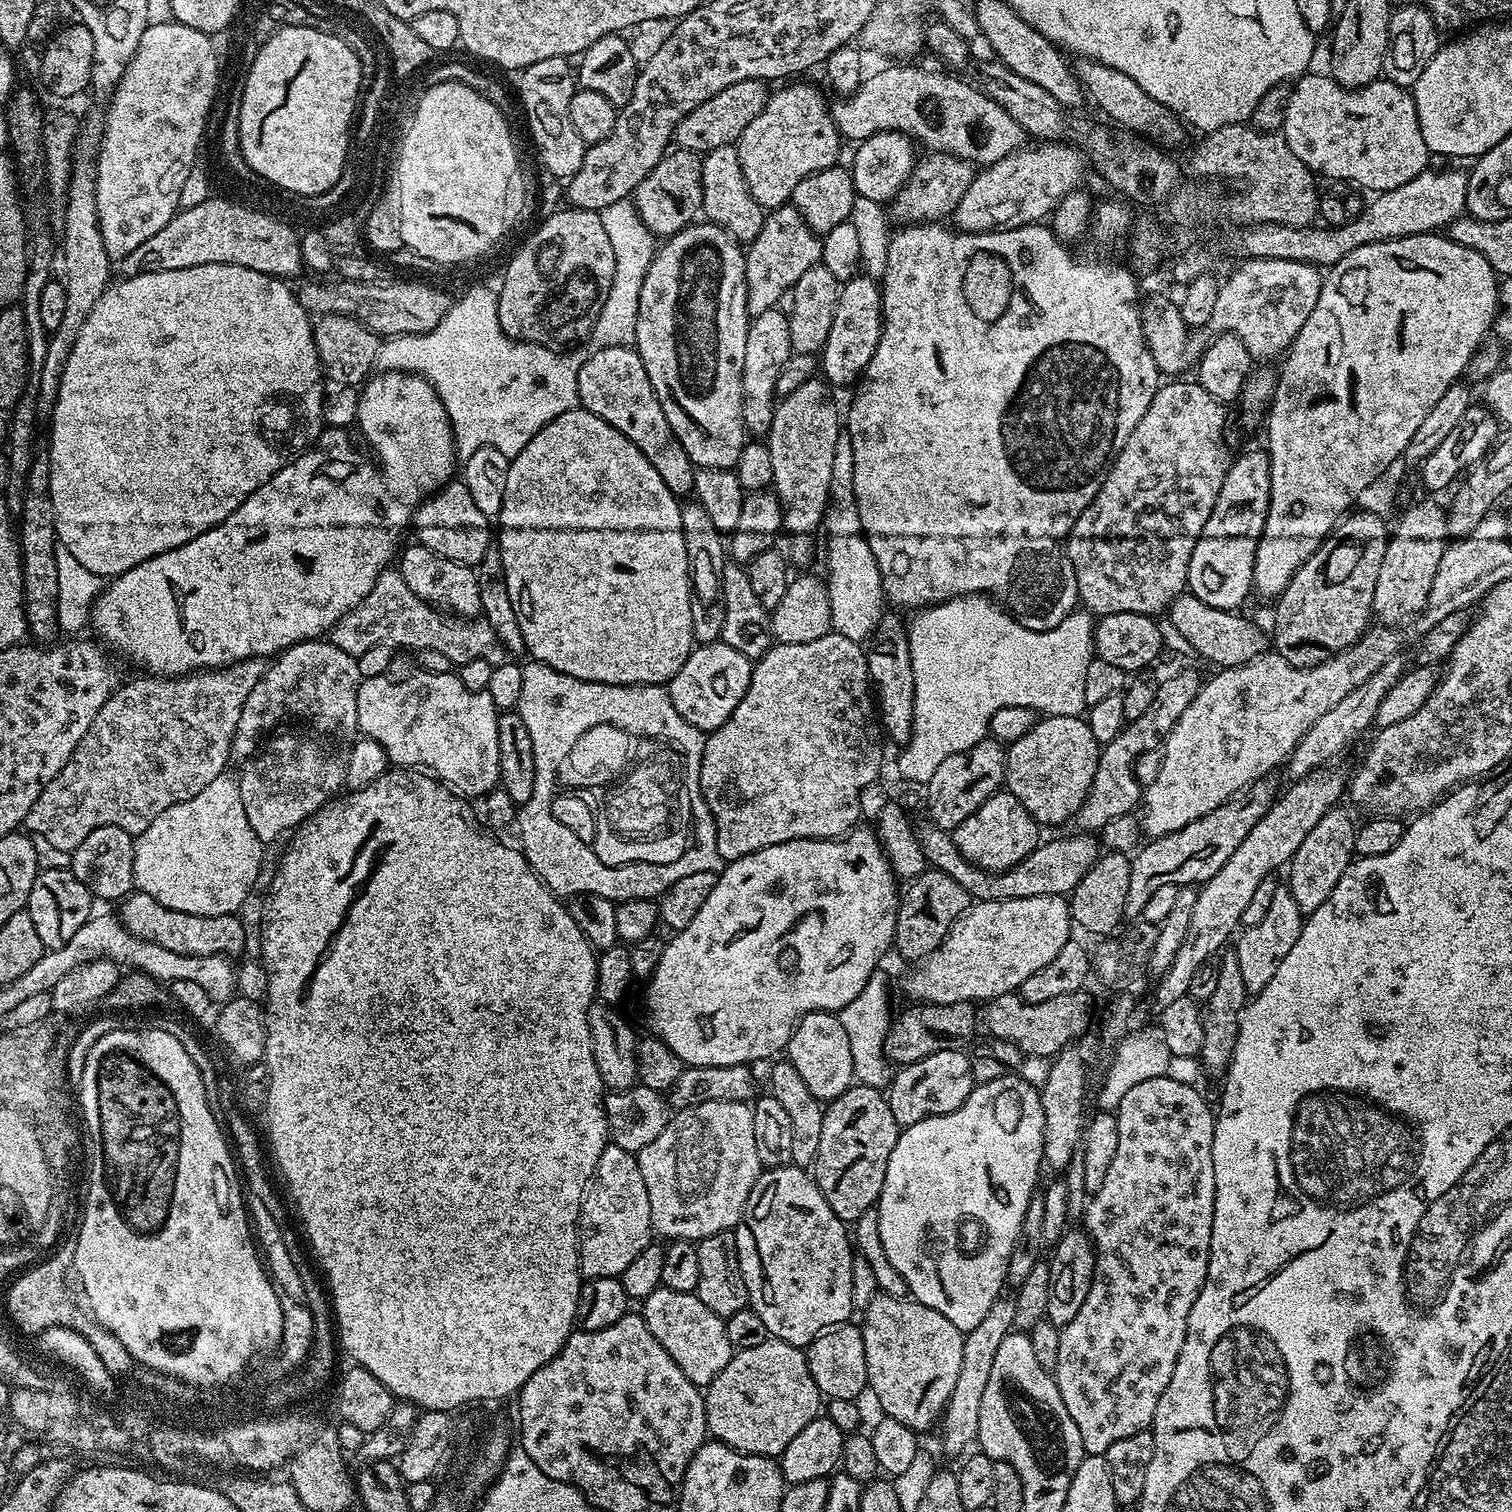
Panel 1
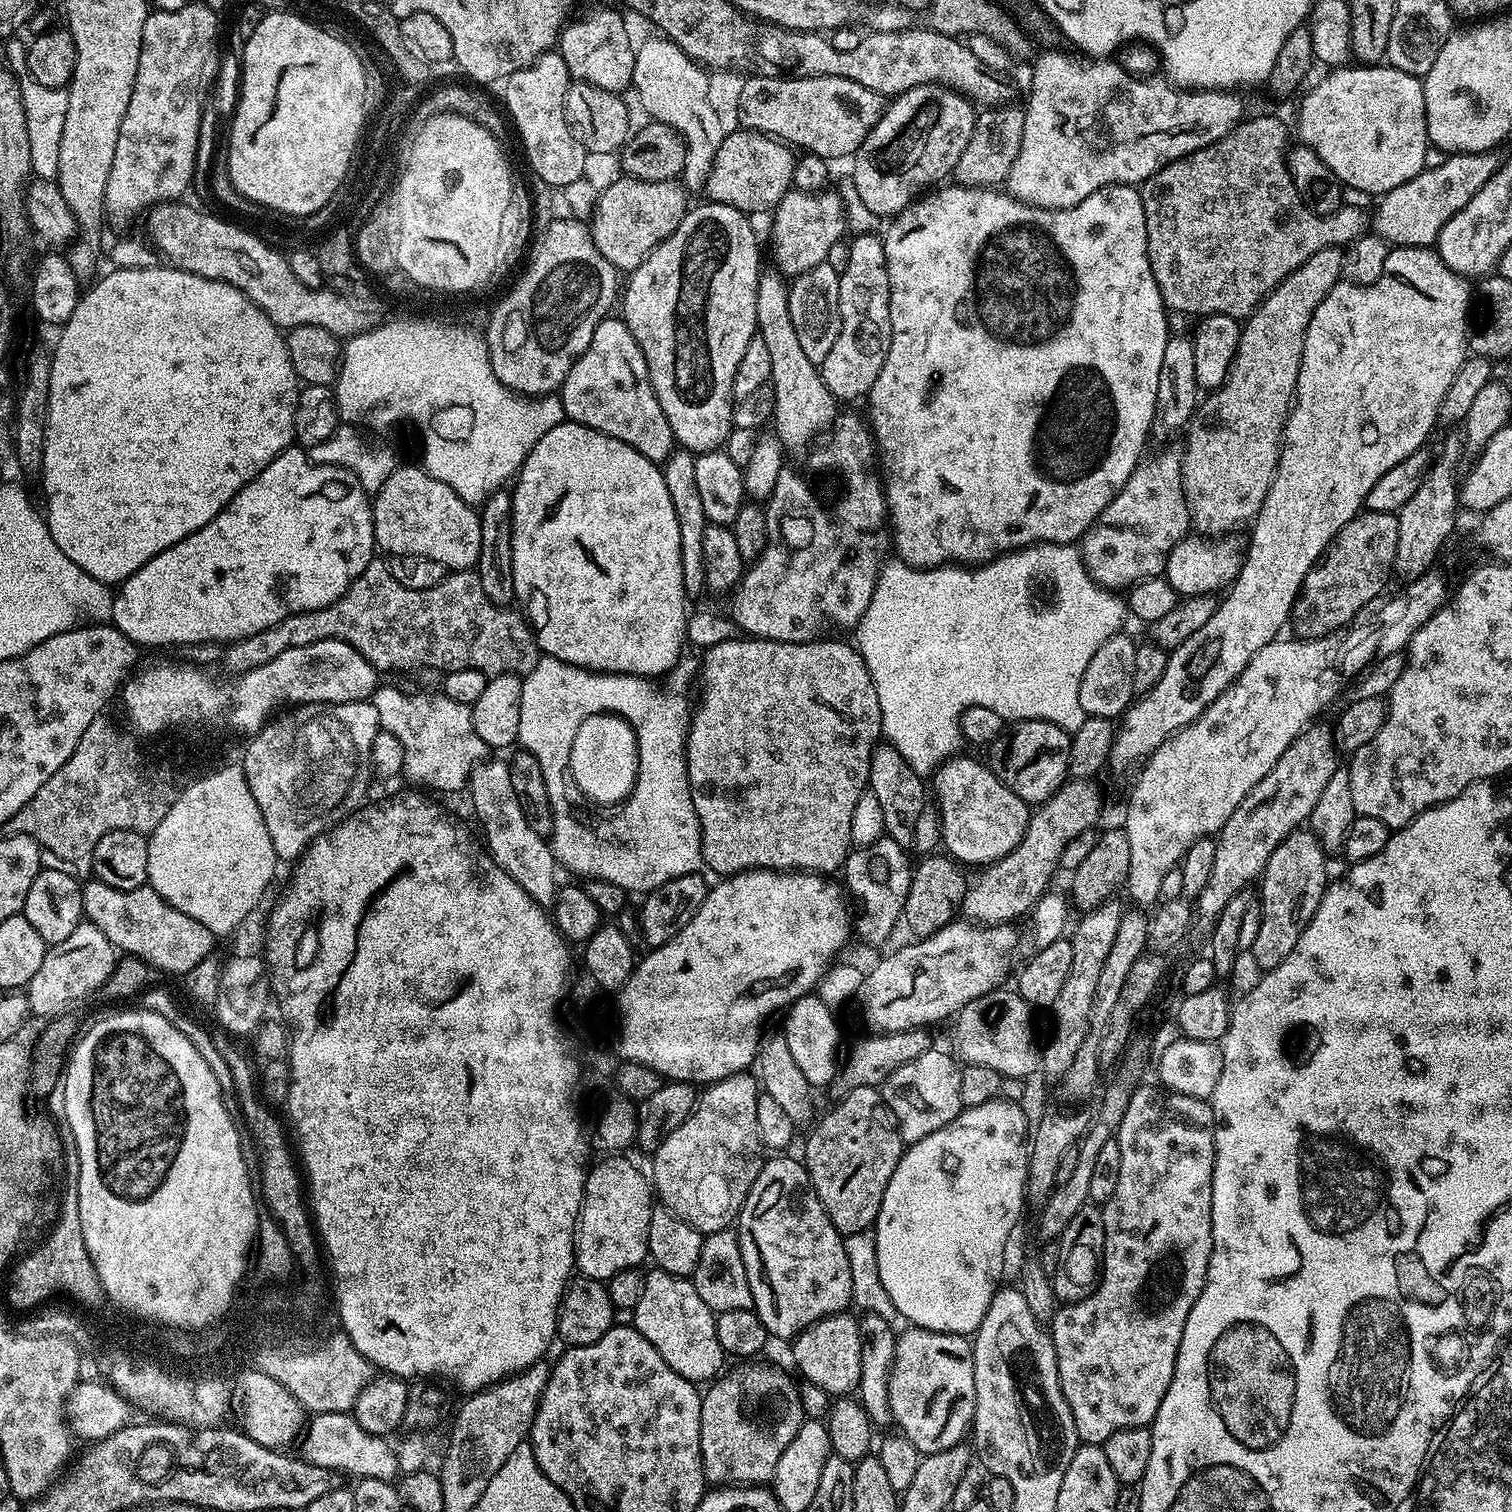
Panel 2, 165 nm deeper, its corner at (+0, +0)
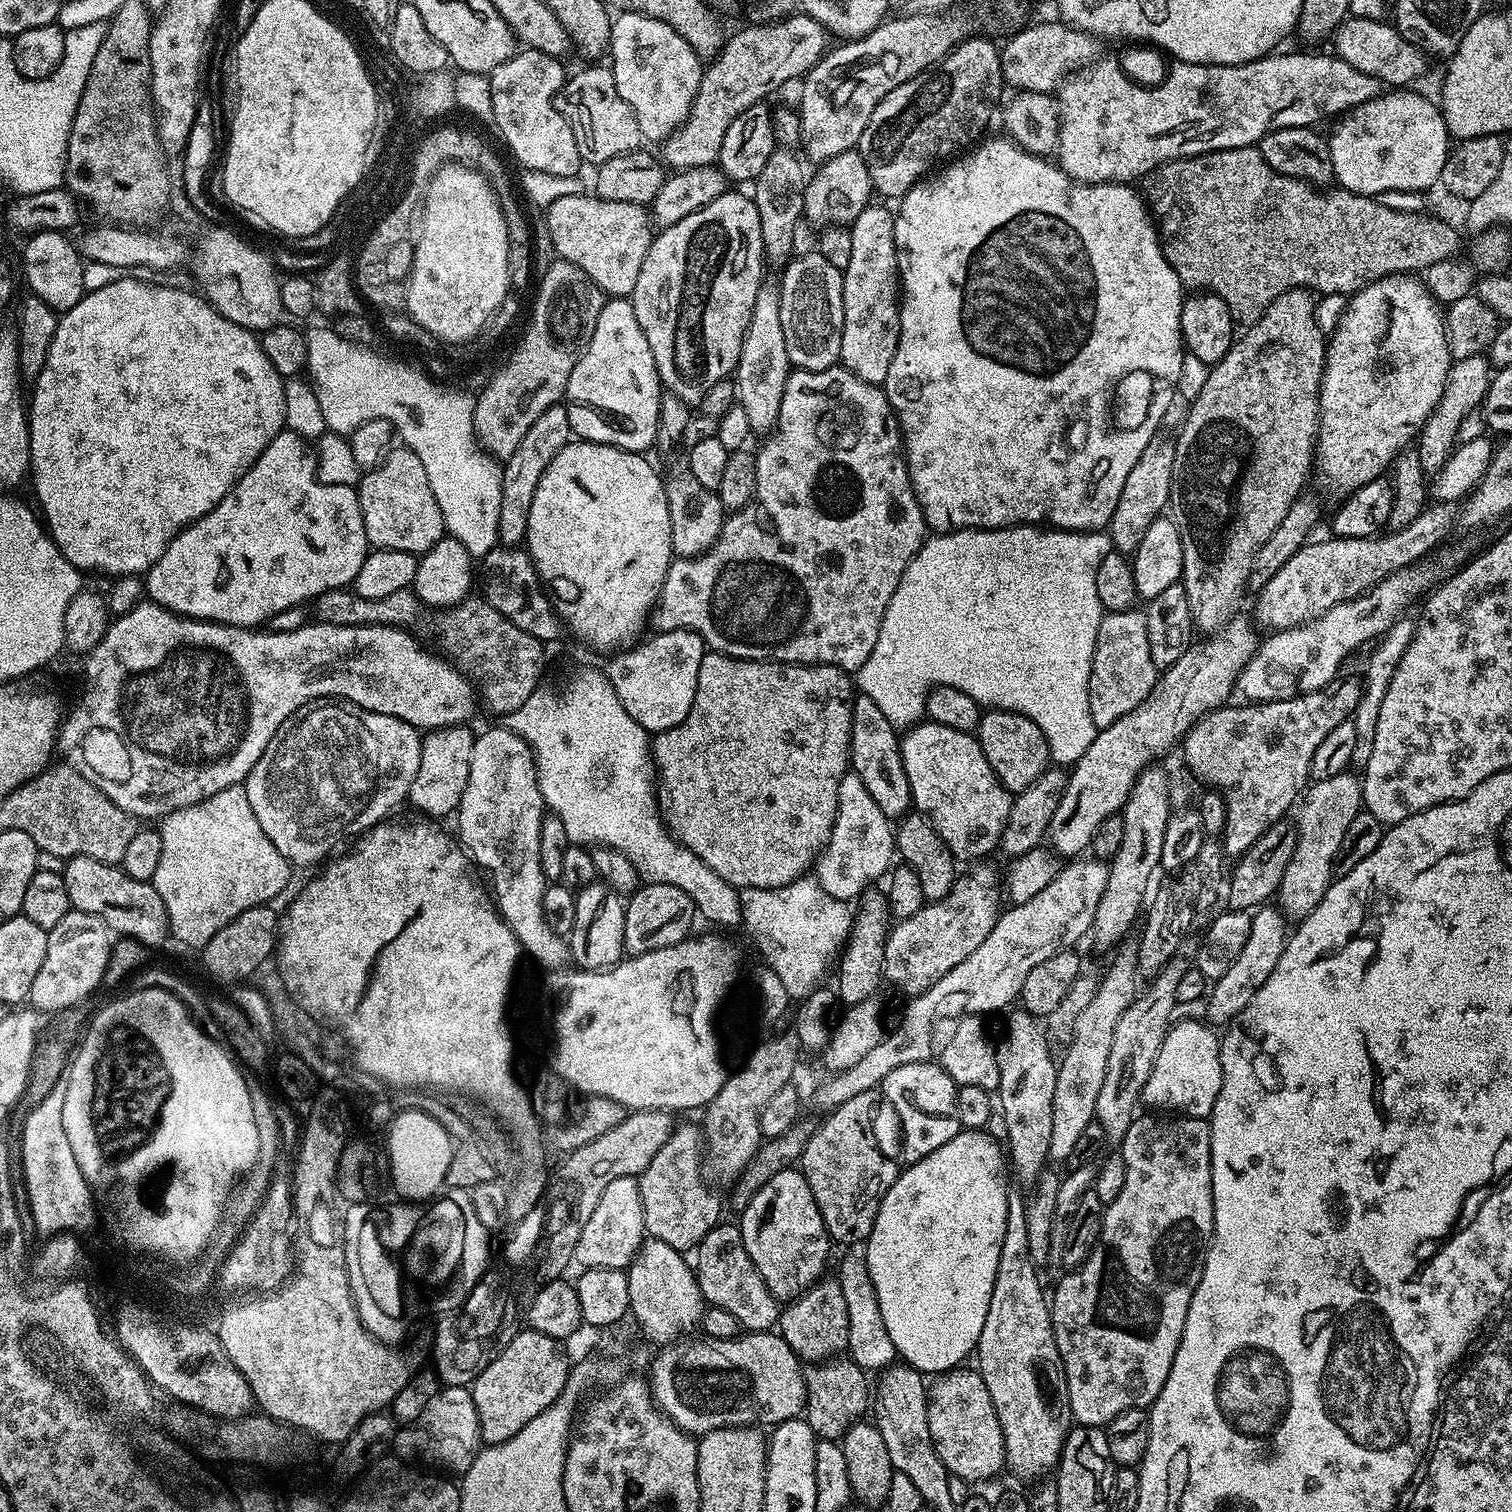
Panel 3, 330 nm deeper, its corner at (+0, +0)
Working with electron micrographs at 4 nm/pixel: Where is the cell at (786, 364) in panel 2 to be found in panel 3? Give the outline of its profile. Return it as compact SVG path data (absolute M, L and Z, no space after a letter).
M777 147L775 152L766 158L766 166L754 178L756 192L751 193L751 198L756 203L758 210L758 226L762 226L762 246L764 247L764 259L776 270L782 270L788 261L793 259L796 248L796 227L802 224L804 214L804 186L806 172L800 165L795 151L787 147Z

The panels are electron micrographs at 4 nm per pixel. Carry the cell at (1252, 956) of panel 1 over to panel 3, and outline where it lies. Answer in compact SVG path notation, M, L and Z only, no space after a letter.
M1348 775L1312 780L1299 801L1300 813L1294 816L1294 854L1286 866L1286 874L1282 874L1280 888L1274 897L1279 911L1289 921L1299 922L1307 918L1314 906L1322 902L1326 890L1333 882L1332 863L1334 854L1338 854L1338 845L1342 843L1342 834L1346 834L1350 822L1354 822L1354 818L1362 810L1361 781Z

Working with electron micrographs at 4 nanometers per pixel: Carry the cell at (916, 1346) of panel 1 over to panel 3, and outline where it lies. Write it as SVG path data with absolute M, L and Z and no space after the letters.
M957 1366L950 1372L937 1375L931 1381L928 1394L928 1426L930 1438L938 1458L948 1467L951 1475L969 1482L988 1480L1005 1467L1004 1435L1000 1432L998 1416L992 1405L990 1390L986 1390L986 1382L980 1377L979 1371L968 1369L968 1366Z

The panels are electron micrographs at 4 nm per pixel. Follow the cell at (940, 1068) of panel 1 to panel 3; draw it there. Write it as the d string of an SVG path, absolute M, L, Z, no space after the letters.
M914 1062L910 1066L898 1066L898 1070L890 1070L890 1074L886 1074L882 1093L892 1103L892 1108L900 1119L905 1161L915 1162L926 1158L934 1150L938 1150L938 1146L946 1146L950 1138L962 1131L956 1105L957 1087L950 1074L946 1074L946 1070L936 1062Z

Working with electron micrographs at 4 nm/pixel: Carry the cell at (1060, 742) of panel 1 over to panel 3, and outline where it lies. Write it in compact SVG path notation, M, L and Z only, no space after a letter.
M988 710L981 715L978 739L986 762L1009 792L1025 792L1027 788L1050 767L1048 743L1038 726L1028 716L1016 712Z

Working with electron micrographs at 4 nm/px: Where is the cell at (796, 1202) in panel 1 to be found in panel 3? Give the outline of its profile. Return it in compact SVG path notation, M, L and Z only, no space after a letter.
M790 1167L774 1174L739 1216L742 1242L775 1300L791 1302L825 1275L830 1237L803 1172Z

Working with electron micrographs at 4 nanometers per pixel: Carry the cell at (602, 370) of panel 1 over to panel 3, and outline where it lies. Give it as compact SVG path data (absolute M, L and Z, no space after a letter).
M605 299L588 349L578 358L564 391L573 433L579 439L591 440L594 444L612 444L628 452L647 453L647 448L651 449L656 443L661 395L662 385L654 354L650 350L650 342L646 342L646 334L642 334L642 326L638 326L631 299Z

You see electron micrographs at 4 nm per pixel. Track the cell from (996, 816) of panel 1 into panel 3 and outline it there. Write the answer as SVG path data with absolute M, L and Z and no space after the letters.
M921 722L903 733L900 753L906 778L910 782L915 811L934 826L953 857L960 862L976 862L987 857L984 856L987 852L997 851L1014 796L994 774L990 762L986 762L986 754L982 754L979 739L971 732L950 730L950 726Z

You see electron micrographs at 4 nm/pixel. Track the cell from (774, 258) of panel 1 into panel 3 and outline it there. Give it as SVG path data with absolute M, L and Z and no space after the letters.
M859 151L843 152L834 158L823 161L816 173L811 173L810 179L804 186L804 214L803 219L808 220L816 227L816 230L828 228L839 228L841 226L850 226L862 214L862 210L869 207L871 196L874 196L872 179L866 170L866 162L860 157Z

